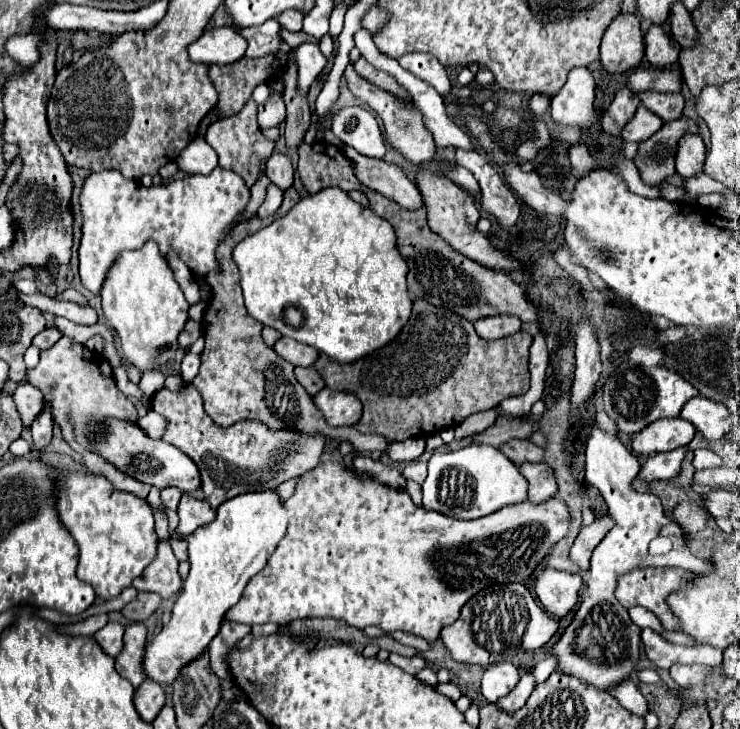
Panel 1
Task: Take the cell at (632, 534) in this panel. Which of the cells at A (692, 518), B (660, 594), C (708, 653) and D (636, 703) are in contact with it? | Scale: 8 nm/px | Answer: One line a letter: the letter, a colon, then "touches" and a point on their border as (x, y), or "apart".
A: touches (680, 526)
B: touches (639, 567)
C: touches (640, 638)
D: touches (617, 682)

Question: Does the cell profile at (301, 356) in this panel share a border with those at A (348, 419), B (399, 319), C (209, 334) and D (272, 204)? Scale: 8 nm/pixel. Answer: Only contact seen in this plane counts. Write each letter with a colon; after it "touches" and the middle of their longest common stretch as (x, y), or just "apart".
A: apart
B: touches (302, 342)
C: touches (283, 358)
D: apart

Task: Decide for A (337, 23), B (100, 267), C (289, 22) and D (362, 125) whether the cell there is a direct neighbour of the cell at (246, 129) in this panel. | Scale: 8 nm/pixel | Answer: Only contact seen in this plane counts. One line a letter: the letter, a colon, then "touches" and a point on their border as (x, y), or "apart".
A: apart
B: touches (236, 173)
C: apart
D: apart

